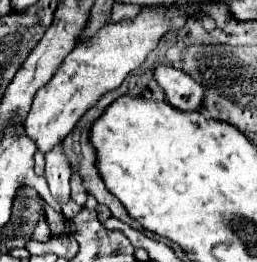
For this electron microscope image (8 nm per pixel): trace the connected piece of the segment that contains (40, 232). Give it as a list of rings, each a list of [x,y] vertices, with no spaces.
[[[45,215],[39,217],[37,227],[35,227],[33,233],[31,233],[31,239],[33,239],[33,241],[41,241],[41,243],[45,243],[45,241],[51,239],[51,231],[49,231],[49,225],[47,225],[47,221],[45,221]]]

